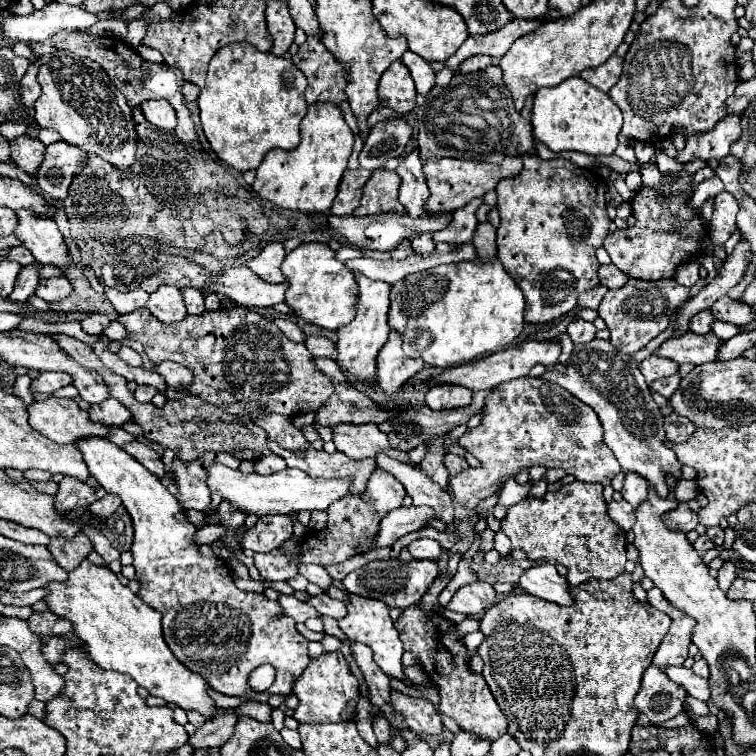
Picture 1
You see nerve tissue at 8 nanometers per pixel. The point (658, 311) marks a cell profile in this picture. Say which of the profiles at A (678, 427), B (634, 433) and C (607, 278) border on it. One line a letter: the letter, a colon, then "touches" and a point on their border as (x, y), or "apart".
A: apart
B: touches (632, 353)
C: touches (621, 286)

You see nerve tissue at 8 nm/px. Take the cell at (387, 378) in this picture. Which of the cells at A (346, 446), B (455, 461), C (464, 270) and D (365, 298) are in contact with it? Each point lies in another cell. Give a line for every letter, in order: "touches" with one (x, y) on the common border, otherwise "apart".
A: apart
B: apart
C: touches (403, 348)
D: touches (378, 355)

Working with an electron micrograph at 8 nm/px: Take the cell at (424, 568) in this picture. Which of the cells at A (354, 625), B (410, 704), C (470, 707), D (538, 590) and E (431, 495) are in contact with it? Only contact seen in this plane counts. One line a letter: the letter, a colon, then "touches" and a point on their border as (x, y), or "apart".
A: touches (370, 598)
B: apart
C: touches (411, 605)
D: apart
E: apart

